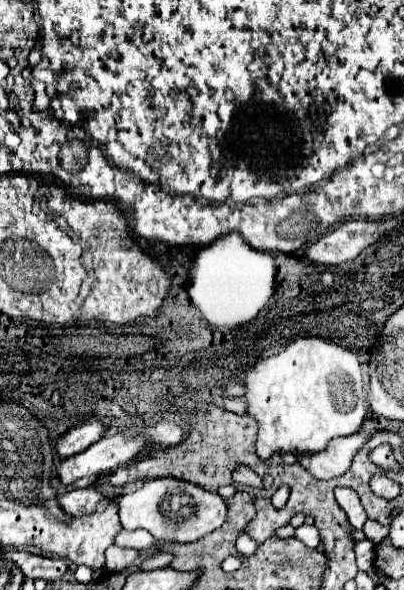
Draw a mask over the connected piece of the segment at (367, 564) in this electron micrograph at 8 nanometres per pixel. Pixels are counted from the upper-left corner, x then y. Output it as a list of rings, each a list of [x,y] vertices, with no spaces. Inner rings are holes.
[[[361,540],[355,544],[355,554],[359,570],[369,570],[375,560],[375,544],[371,540]]]

